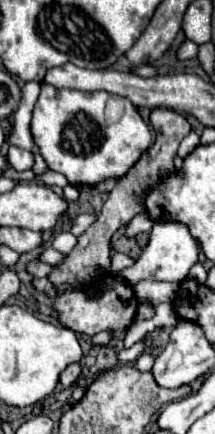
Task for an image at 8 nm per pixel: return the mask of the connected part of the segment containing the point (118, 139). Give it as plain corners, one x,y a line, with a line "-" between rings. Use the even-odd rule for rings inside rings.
42,84
40,98
32,112
32,138
40,156
50,170
60,172
72,186
90,186
104,180
118,180
138,162
152,142
150,128
140,118
136,106
124,100
124,116
116,124
106,124
104,108
112,98
108,92
80,92
80,90
56,90
-
96,124
104,132
106,140
96,140

